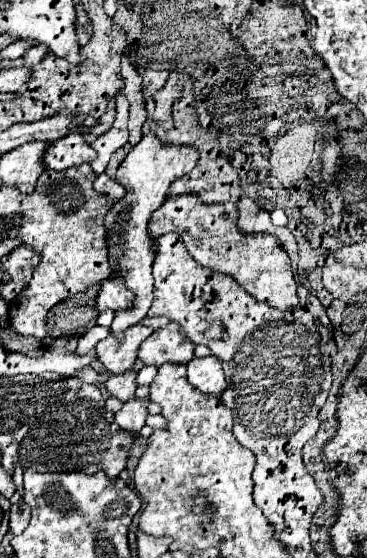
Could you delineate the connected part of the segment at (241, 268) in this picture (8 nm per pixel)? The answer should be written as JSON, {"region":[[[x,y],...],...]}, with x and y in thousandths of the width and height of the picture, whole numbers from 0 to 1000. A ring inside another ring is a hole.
{"region":[[[526,346],[471,353],[460,349],[406,392],[411,428],[433,428],[450,418],[488,418],[537,471],[575,478],[580,486],[629,493],[700,539],[733,543],[738,550],[755,550],[766,557],[793,554],[815,543],[787,457],[777,453],[766,432],[733,418],[657,418],[657,410],[646,407],[640,364],[564,367],[542,357],[542,349]]]}

